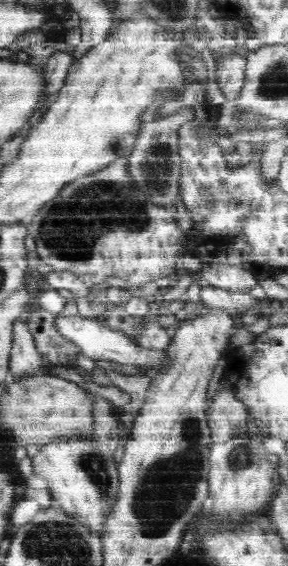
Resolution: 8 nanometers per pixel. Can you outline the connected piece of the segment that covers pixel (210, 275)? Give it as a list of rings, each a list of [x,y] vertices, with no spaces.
[[[204,265],[202,279],[210,286],[235,292],[247,292],[258,286],[258,278],[240,266]]]

